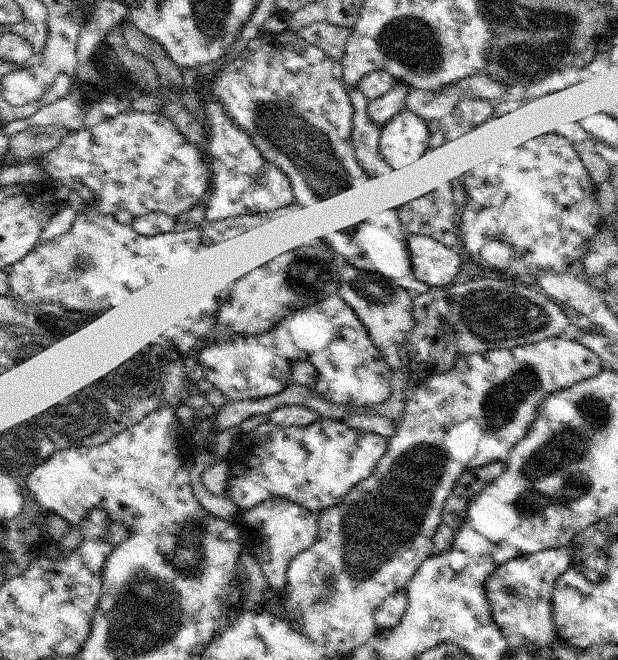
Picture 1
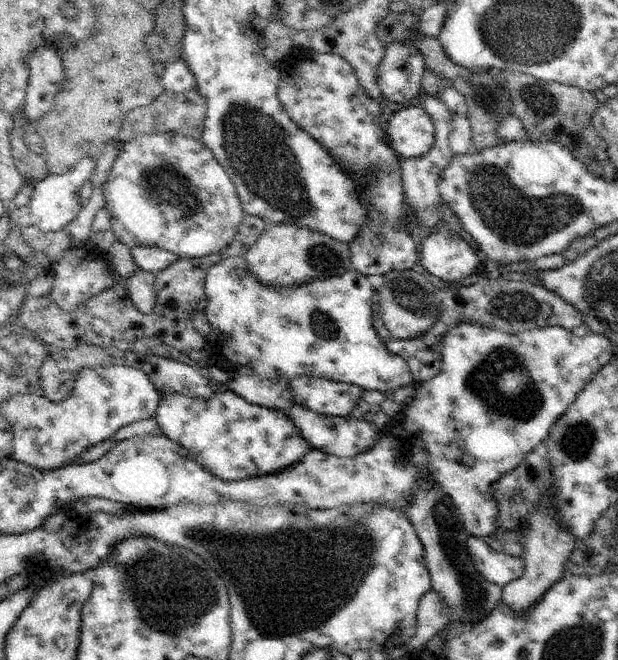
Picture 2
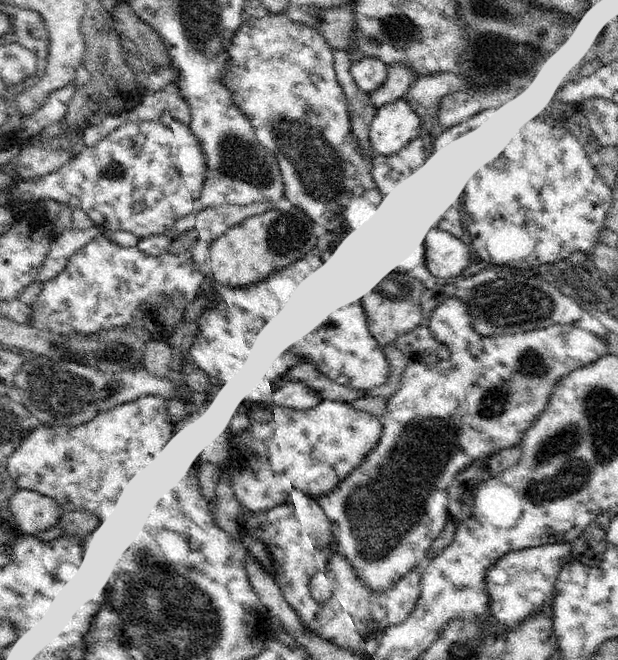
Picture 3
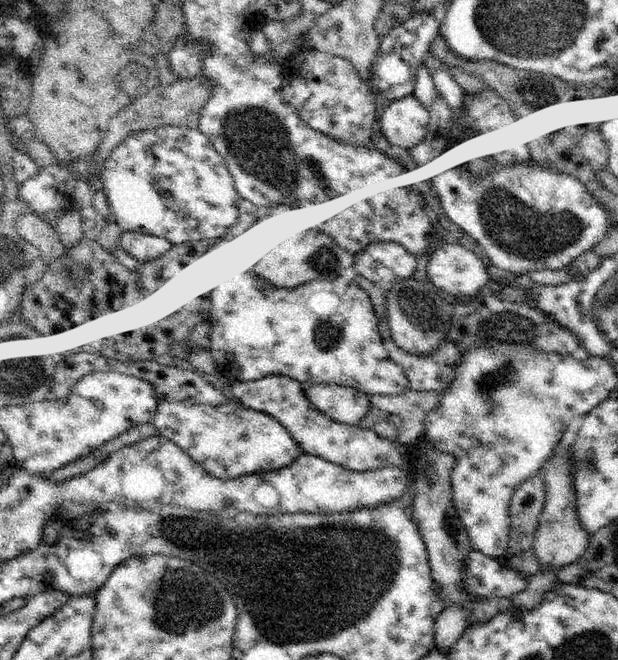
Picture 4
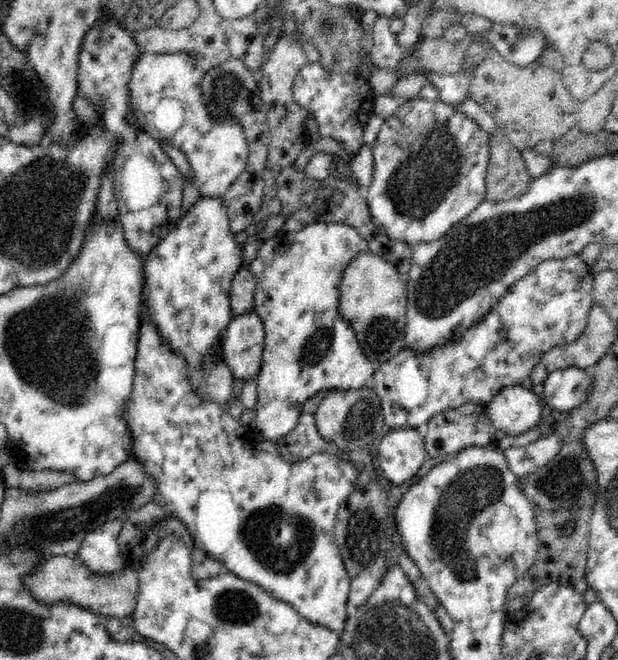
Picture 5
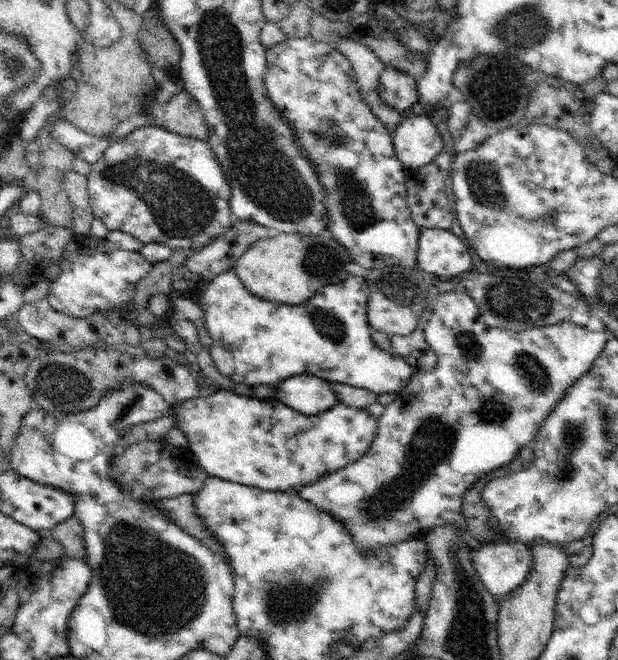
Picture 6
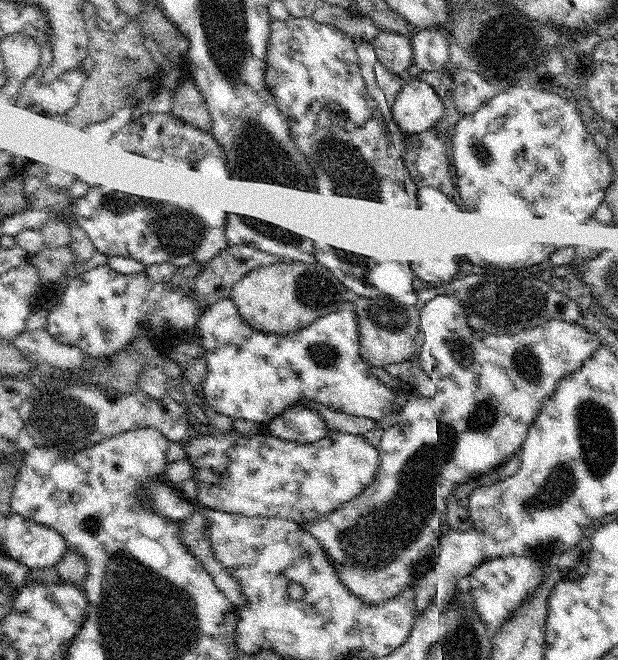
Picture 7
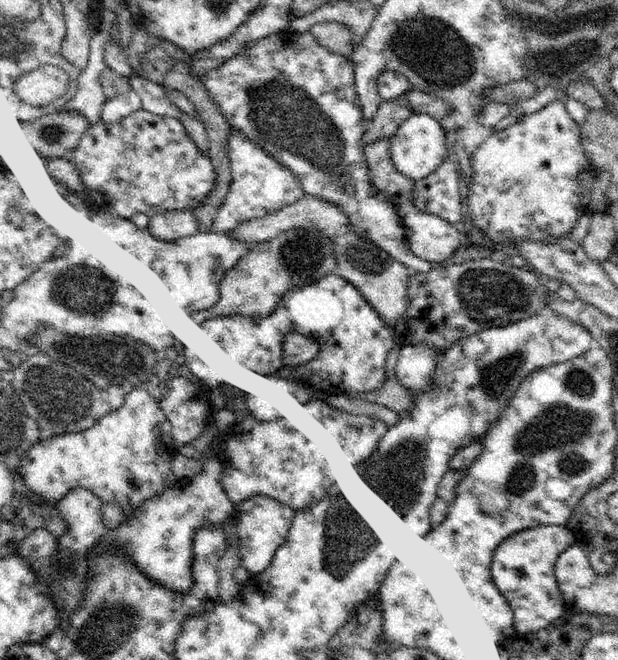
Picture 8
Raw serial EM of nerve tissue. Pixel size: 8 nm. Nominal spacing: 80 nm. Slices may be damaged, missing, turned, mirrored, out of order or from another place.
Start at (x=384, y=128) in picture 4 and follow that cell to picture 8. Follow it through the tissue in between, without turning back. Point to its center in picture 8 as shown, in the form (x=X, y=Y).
(x=419, y=147)

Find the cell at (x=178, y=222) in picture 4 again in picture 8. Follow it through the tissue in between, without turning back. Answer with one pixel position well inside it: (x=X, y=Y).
(x=148, y=165)

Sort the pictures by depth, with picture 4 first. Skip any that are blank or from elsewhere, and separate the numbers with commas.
4, 2, 5, 6, 7, 3, 1, 8

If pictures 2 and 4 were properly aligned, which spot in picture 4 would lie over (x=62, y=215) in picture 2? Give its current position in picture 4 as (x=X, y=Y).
(x=57, y=203)

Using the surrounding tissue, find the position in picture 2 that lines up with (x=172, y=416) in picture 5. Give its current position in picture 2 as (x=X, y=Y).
(x=376, y=477)

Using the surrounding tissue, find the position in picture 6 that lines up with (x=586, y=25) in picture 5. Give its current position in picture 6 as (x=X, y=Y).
(x=43, y=16)

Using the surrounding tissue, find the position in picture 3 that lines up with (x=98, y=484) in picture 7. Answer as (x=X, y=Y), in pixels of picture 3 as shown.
(x=95, y=450)

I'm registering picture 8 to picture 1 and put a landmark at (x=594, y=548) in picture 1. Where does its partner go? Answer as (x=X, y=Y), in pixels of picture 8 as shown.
(x=595, y=528)

